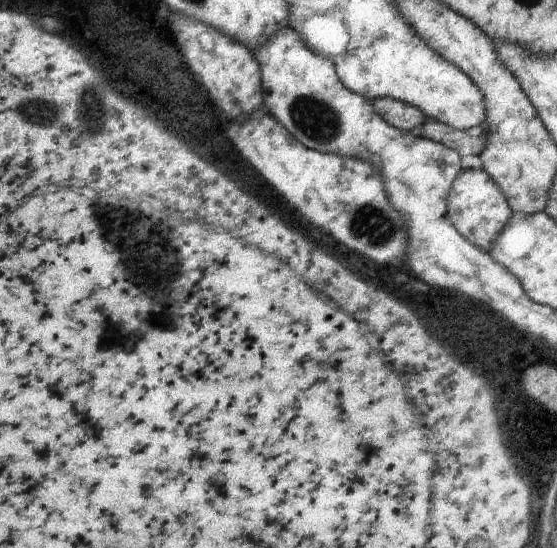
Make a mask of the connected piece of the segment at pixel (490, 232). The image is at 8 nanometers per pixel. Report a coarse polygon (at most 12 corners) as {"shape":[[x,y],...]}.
{"shape":[[461,169],[448,194],[453,226],[488,252],[513,213],[483,169]]}

